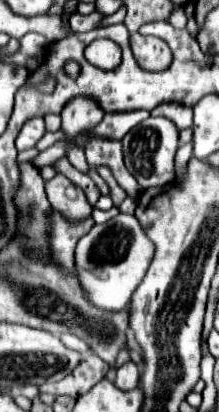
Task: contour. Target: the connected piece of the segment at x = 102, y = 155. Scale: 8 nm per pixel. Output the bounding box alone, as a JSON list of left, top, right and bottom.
[85,139,139,199]

